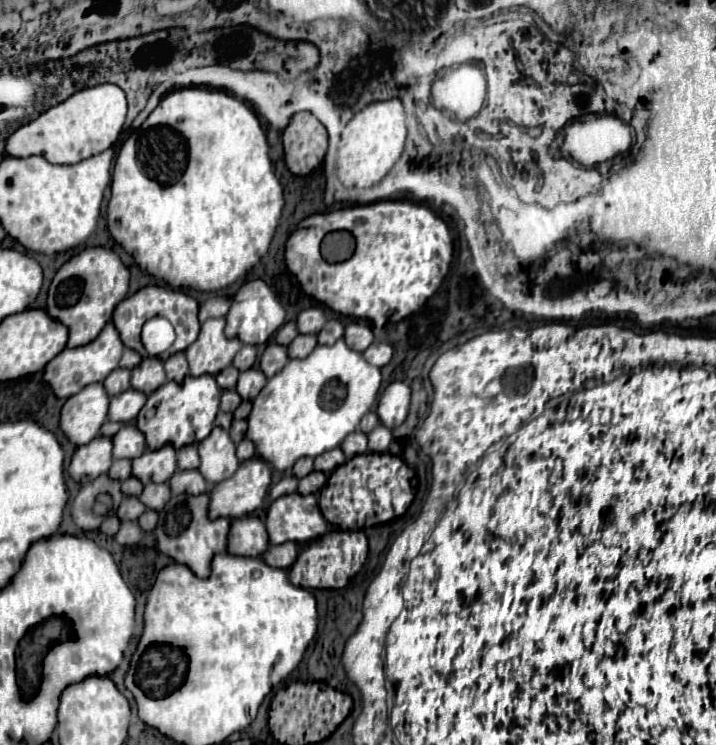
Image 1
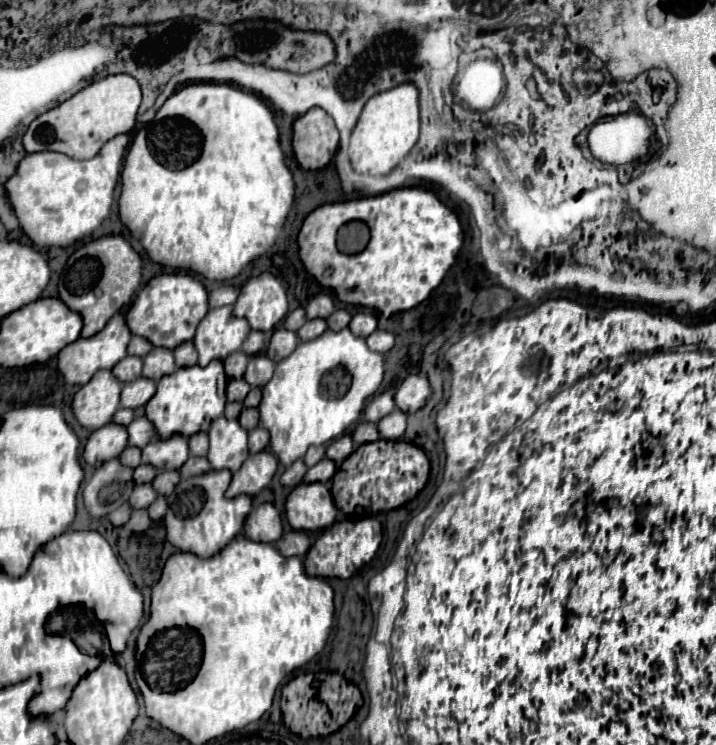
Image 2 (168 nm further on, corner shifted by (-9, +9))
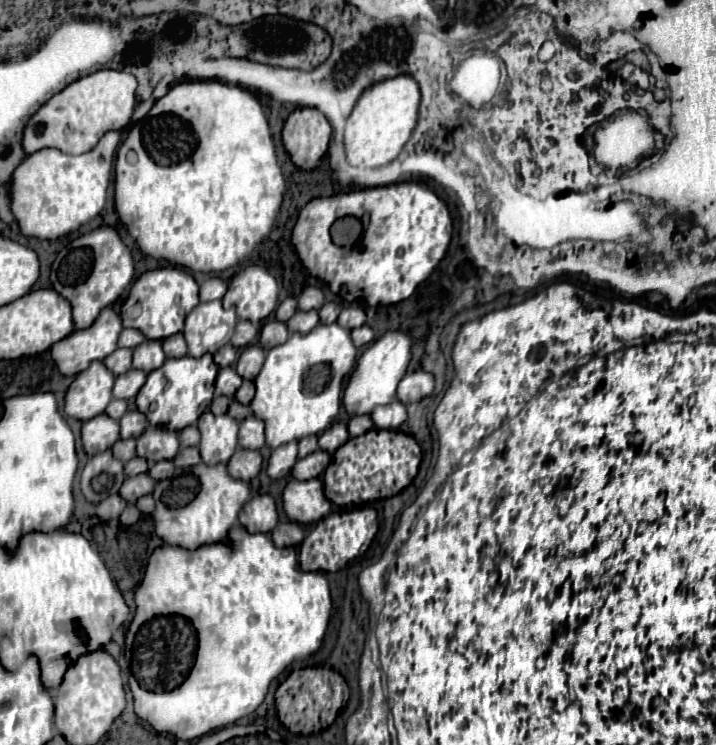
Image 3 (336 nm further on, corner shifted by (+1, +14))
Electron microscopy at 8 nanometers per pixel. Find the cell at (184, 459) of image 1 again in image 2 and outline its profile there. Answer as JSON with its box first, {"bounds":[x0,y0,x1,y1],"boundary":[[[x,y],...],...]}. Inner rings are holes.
{"bounds":[190,433,208,455],"boundary":[[[194,433],[190,437],[190,455],[206,455],[208,453],[208,435],[206,433]]]}

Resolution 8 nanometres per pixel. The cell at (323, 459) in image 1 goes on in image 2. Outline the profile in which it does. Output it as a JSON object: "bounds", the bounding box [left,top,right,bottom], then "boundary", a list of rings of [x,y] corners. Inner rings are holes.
{"bounds":[326,435,354,463],"boundary":[[[342,435],[342,437],[338,437],[336,441],[332,441],[332,443],[328,445],[326,457],[332,459],[332,461],[336,461],[336,463],[340,463],[340,461],[344,461],[352,451],[354,451],[354,441],[352,441],[352,437],[350,437],[350,435]]]}

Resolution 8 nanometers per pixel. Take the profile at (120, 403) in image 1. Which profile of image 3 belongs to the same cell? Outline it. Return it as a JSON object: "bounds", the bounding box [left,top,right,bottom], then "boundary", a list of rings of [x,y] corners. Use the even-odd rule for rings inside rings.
{"bounds":[112,368,146,400],"boundary":[[[132,368],[130,372],[116,378],[112,394],[114,394],[114,398],[124,398],[124,400],[134,398],[138,394],[138,390],[144,386],[144,382],[146,382],[146,372]]]}

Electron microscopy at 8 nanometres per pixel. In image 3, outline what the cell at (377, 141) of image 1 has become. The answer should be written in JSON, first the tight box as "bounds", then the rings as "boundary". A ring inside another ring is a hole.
{"bounds":[344,76,420,168],"boundary":[[[394,76],[370,86],[354,106],[344,130],[344,150],[352,166],[378,168],[392,162],[408,142],[418,118],[420,90],[412,76]]]}

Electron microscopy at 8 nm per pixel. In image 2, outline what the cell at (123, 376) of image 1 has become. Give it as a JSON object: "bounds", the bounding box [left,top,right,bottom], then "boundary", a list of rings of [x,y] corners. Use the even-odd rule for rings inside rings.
{"bounds":[112,357,142,383],"boundary":[[[124,357],[120,363],[114,365],[112,373],[122,381],[122,383],[128,383],[128,381],[134,381],[142,375],[142,357]]]}

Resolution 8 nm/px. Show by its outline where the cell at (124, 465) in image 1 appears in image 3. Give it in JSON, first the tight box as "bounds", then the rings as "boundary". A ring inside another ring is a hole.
{"bounds":[112,438,136,462],"boundary":[[[128,438],[128,440],[118,440],[114,446],[112,446],[112,452],[118,460],[122,462],[128,462],[130,458],[136,456],[136,440],[134,438]]]}

